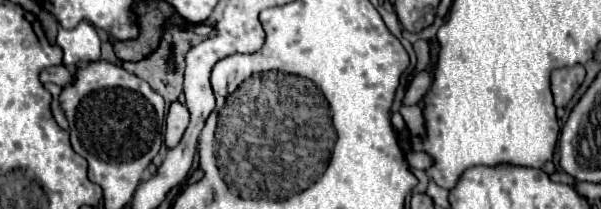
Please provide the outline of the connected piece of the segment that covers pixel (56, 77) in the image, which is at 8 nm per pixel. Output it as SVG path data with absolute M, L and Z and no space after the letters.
M63 65L47 67L47 69L43 69L43 71L39 73L39 81L43 81L43 83L55 83L55 85L59 85L59 87L69 85L71 79L73 79L71 73L69 73Z

